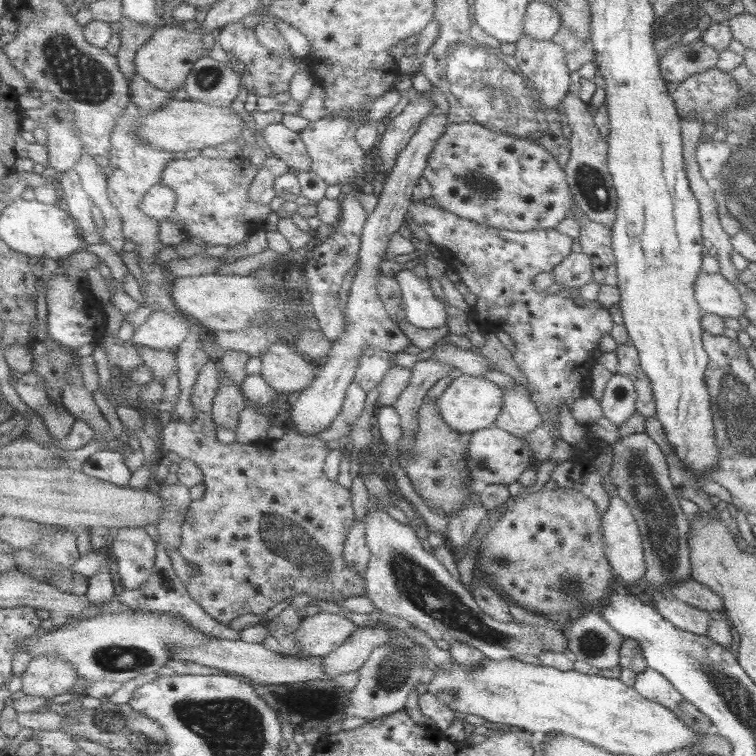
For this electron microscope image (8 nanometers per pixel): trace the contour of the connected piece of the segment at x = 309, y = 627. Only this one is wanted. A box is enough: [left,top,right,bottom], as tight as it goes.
[295,612,359,657]

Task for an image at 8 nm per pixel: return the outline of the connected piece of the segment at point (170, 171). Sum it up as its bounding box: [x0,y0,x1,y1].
[162,154,273,251]

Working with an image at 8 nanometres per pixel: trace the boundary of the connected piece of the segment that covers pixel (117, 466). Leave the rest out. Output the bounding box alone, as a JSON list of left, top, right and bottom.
[82,448,132,486]

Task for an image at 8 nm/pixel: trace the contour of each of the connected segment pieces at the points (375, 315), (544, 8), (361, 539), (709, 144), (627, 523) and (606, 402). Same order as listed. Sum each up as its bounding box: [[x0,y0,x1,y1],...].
[[287,108,450,437],[524,1,562,42],[344,520,372,575],[696,138,733,180],[598,495,645,584],[598,374,635,429]]

